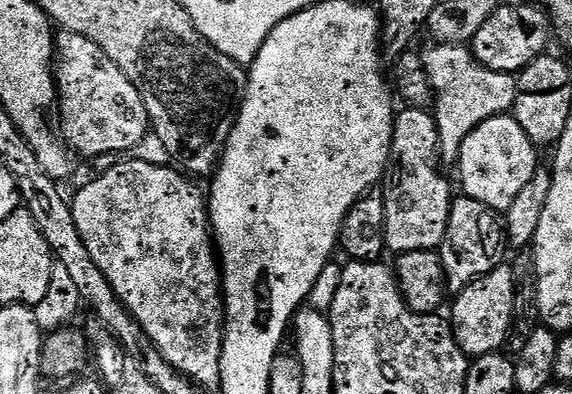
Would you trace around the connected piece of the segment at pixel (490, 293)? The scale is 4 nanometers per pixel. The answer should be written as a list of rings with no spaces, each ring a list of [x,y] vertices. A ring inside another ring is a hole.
[[[501,264],[488,274],[483,274],[481,278],[473,278],[472,283],[457,294],[460,295],[452,306],[450,321],[462,352],[467,354],[469,359],[497,353],[503,347],[500,345],[509,341],[514,330],[516,275],[513,267]]]

